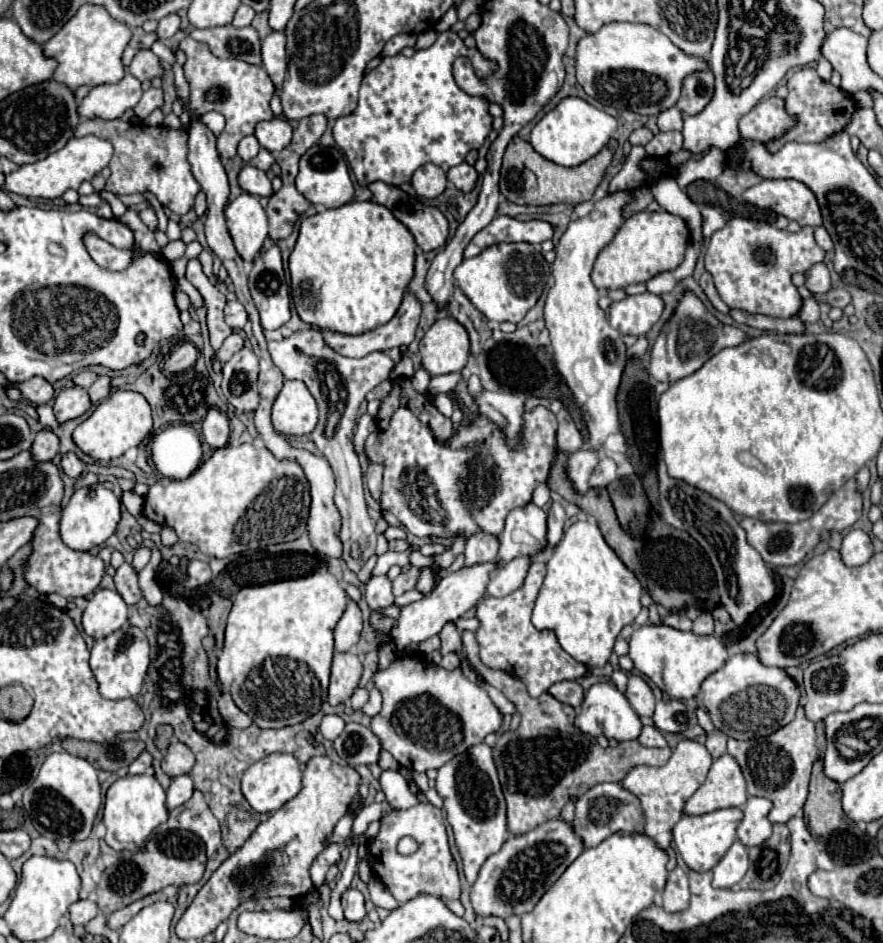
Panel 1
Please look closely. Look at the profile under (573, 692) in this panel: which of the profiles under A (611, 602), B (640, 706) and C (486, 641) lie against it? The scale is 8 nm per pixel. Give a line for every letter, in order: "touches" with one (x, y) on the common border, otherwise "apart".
A: apart
B: apart
C: touches (559, 681)

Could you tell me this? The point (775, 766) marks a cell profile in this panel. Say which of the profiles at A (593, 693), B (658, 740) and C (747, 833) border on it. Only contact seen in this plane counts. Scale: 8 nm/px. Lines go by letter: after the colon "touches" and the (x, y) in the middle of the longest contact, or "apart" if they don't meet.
A: apart
B: apart
C: touches (769, 800)

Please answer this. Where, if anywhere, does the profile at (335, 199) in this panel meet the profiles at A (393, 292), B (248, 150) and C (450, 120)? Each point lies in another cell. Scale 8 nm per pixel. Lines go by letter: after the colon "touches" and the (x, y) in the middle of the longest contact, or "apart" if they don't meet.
A: touches (337, 206)
B: apart
C: touches (347, 161)

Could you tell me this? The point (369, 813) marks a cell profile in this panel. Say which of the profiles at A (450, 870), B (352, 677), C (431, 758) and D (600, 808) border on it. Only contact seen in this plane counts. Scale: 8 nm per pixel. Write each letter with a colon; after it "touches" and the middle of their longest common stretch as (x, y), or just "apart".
A: touches (385, 814)
B: apart
C: apart
D: apart

